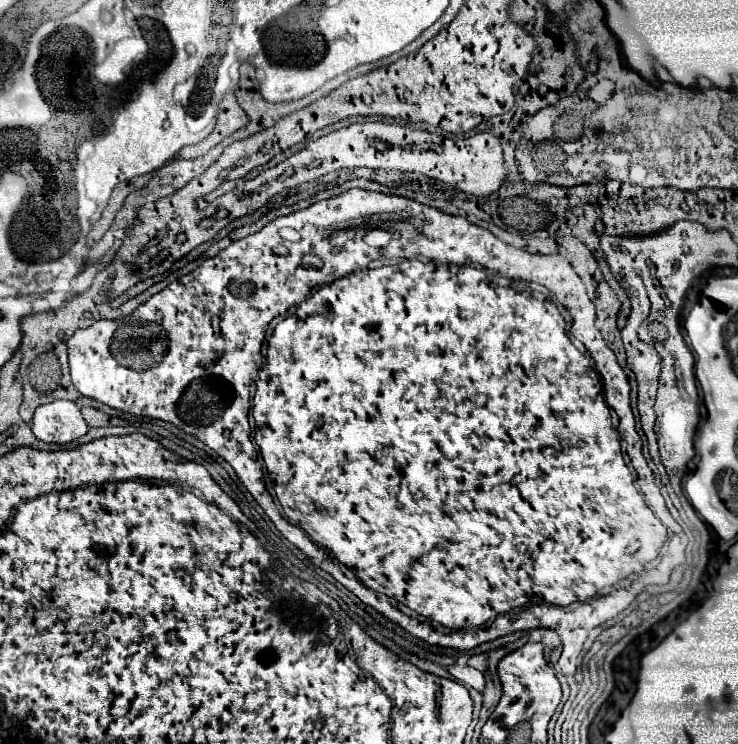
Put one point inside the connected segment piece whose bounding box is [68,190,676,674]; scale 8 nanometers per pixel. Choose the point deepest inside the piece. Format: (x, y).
(431, 425)

